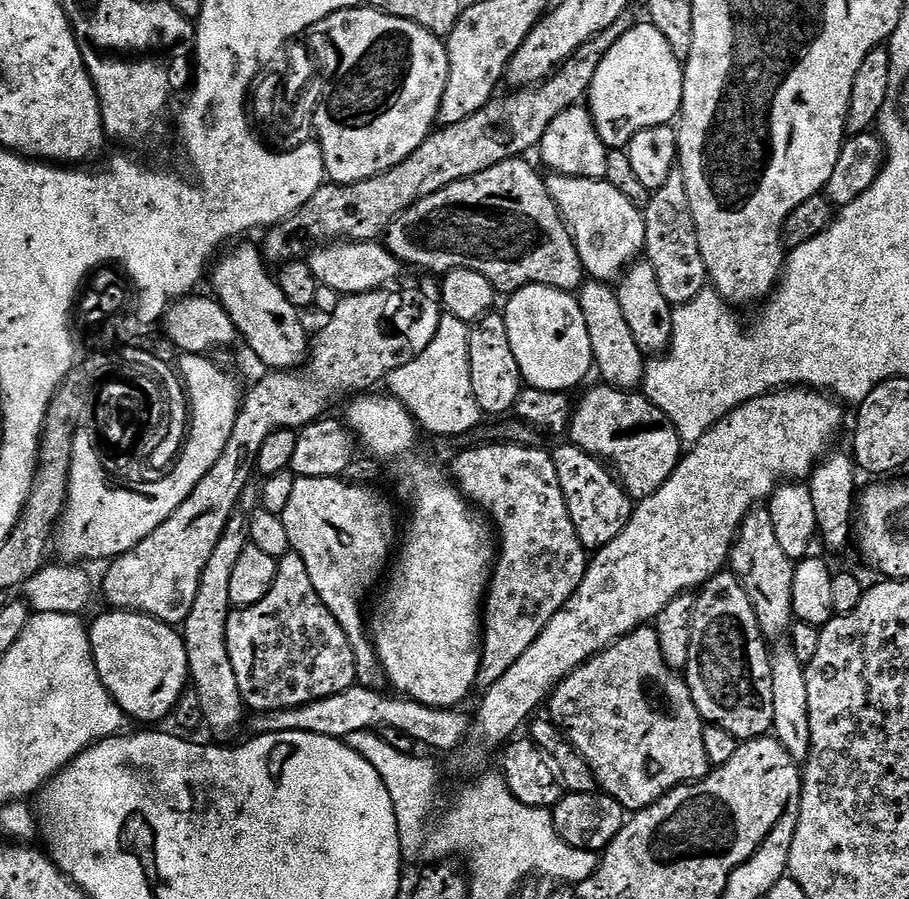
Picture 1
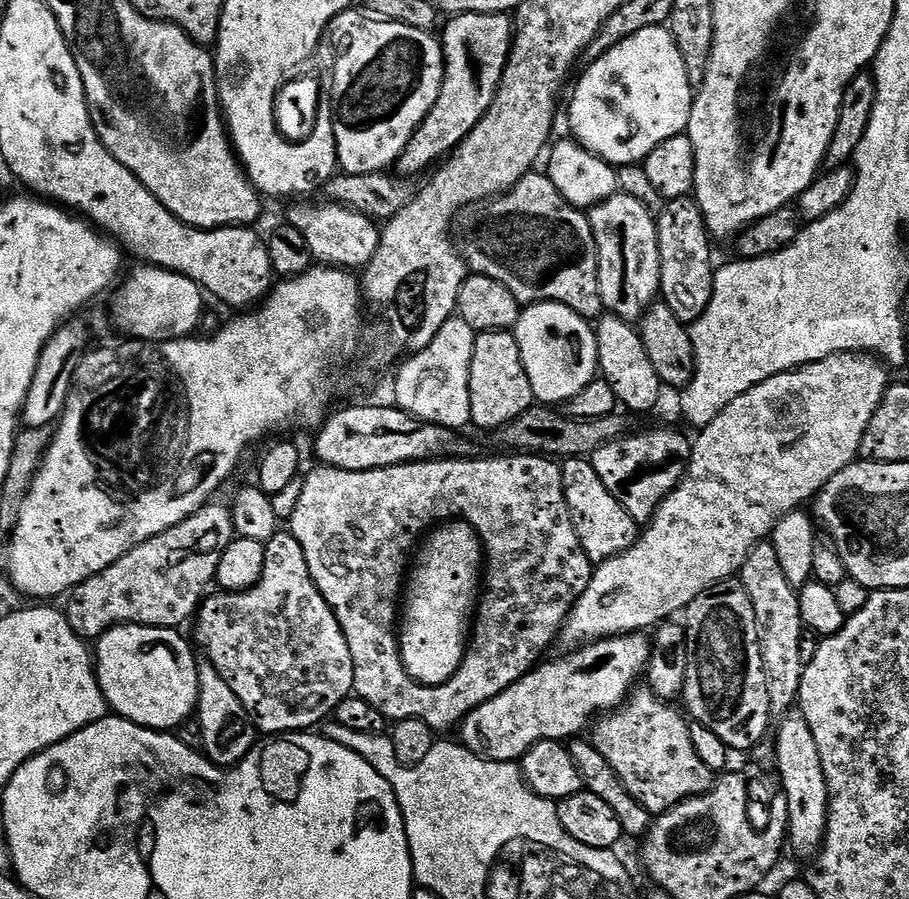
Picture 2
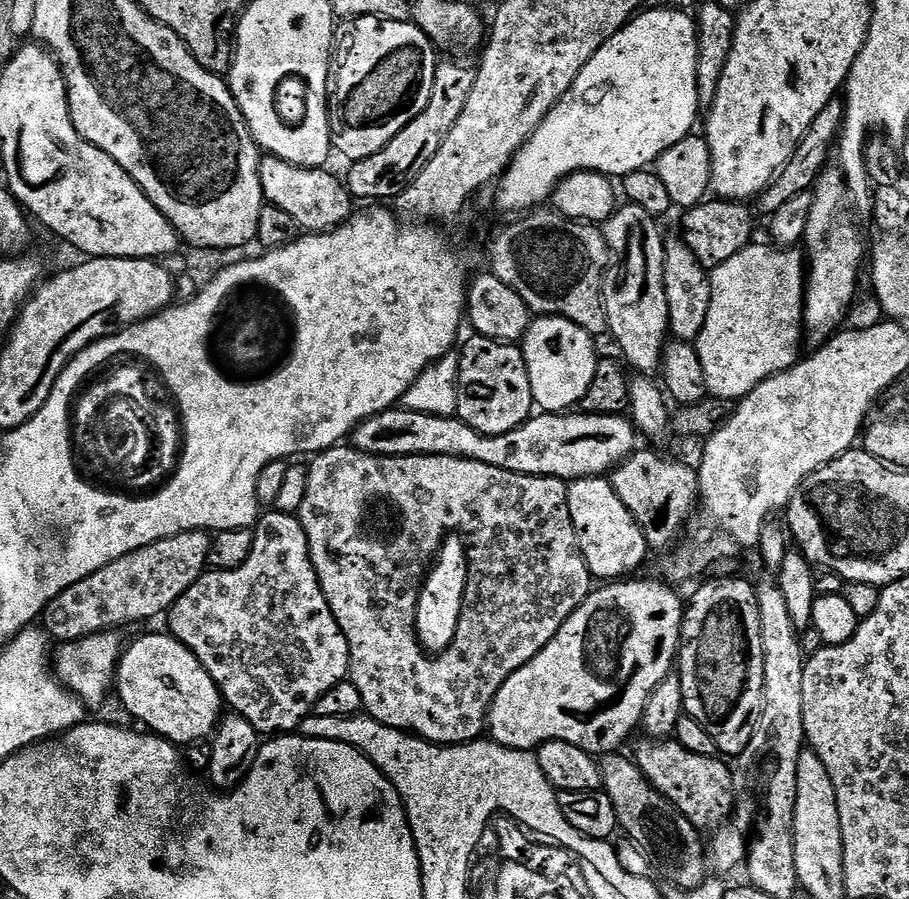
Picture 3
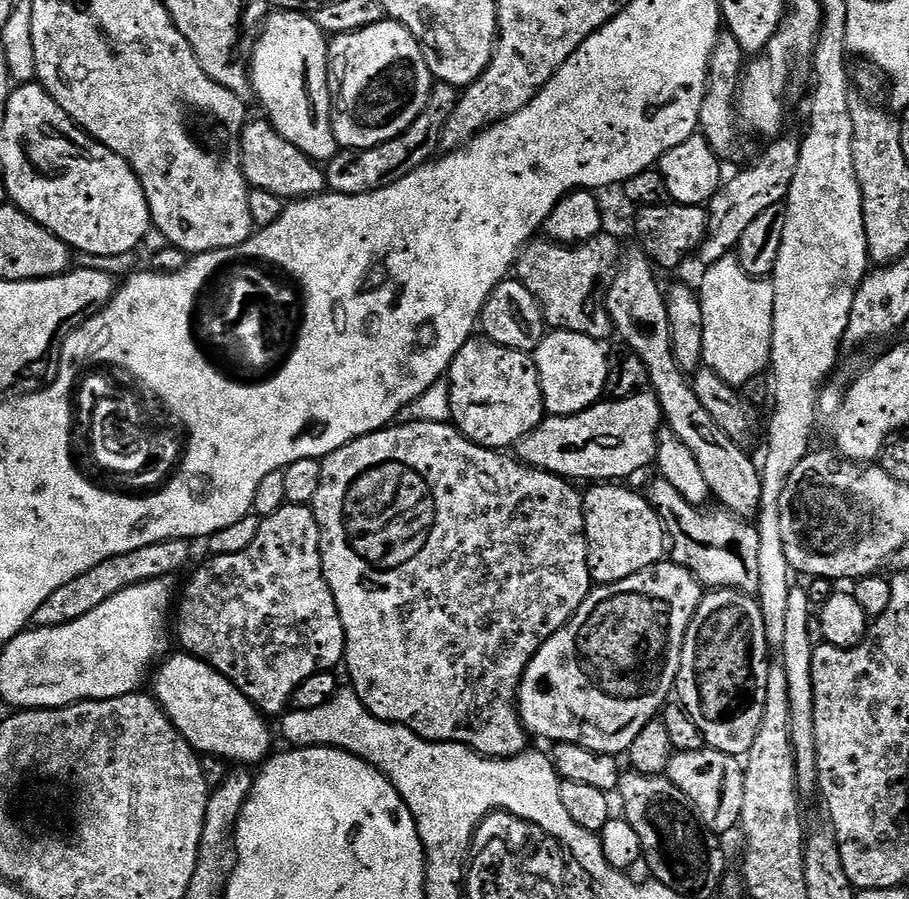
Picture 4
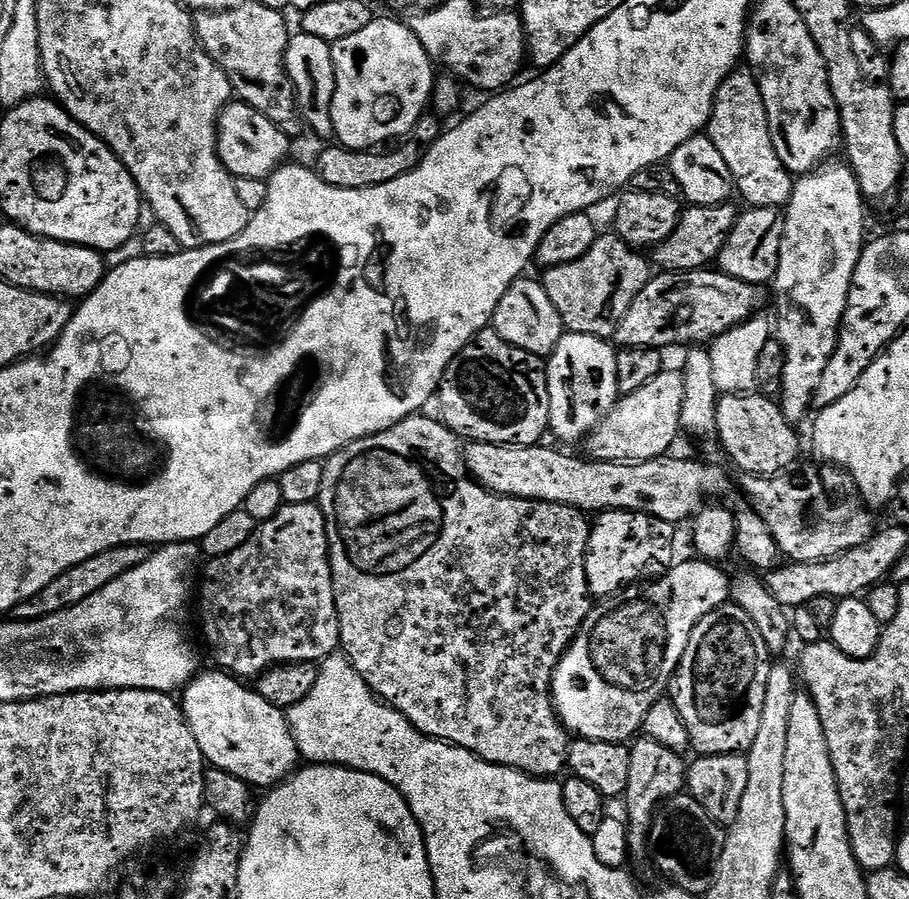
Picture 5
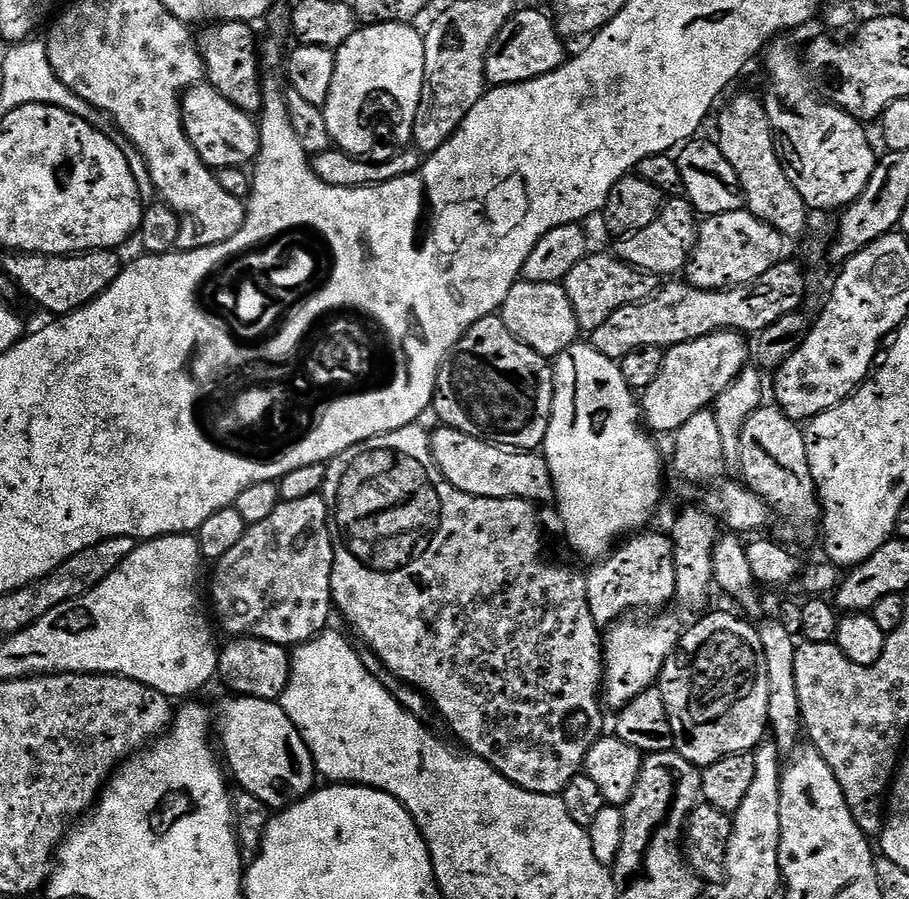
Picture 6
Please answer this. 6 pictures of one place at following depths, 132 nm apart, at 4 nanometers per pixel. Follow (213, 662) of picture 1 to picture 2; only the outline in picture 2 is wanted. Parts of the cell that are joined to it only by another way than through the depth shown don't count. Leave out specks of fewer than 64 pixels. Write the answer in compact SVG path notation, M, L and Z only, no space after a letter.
M207 658L201 659L196 665L198 670L198 702L196 703L195 719L202 730L202 749L205 756L219 768L234 768L241 764L248 752L258 743L258 729L252 715L242 706L238 694L230 690L230 682L218 674L218 670Z

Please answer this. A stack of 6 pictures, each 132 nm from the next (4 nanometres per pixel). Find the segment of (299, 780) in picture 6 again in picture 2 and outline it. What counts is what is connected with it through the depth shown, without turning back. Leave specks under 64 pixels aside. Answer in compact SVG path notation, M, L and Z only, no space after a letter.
M121 624L109 628L94 644L94 667L104 699L115 715L134 722L143 728L176 730L193 719L198 702L198 656L192 653L193 645L180 637L174 628L144 628L140 624Z

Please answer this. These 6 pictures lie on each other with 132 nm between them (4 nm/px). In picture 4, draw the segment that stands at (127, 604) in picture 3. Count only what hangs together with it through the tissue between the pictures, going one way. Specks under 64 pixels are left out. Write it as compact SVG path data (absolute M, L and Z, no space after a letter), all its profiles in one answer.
M167 540L161 544L139 548L130 554L115 556L106 562L98 562L98 566L86 570L86 574L78 574L78 578L66 582L66 586L58 586L58 590L54 590L54 594L50 594L50 598L46 598L46 602L38 606L32 624L37 628L53 628L69 624L90 614L90 610L98 610L102 602L118 594L123 588L132 587L147 580L160 579L163 576L175 577L176 572L182 571L187 566L188 559L192 556L188 548L191 548L189 541Z

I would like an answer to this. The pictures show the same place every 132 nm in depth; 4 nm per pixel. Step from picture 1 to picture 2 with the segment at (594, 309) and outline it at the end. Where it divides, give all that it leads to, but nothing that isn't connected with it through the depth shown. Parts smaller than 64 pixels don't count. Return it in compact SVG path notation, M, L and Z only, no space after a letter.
M604 314L595 321L594 331L598 346L598 372L603 380L610 382L610 390L614 390L617 405L624 407L625 404L629 408L625 409L632 414L650 411L660 400L662 385L646 354L646 346L642 346L637 325L617 316Z

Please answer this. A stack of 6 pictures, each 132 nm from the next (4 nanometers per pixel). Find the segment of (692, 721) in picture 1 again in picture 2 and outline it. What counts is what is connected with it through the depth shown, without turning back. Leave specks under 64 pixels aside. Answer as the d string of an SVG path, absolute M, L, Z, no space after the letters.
M640 686L619 708L601 715L590 732L598 754L610 762L622 786L650 814L668 812L682 801L710 791L714 783L714 773L698 758L690 742L685 713L672 707L676 706Z

